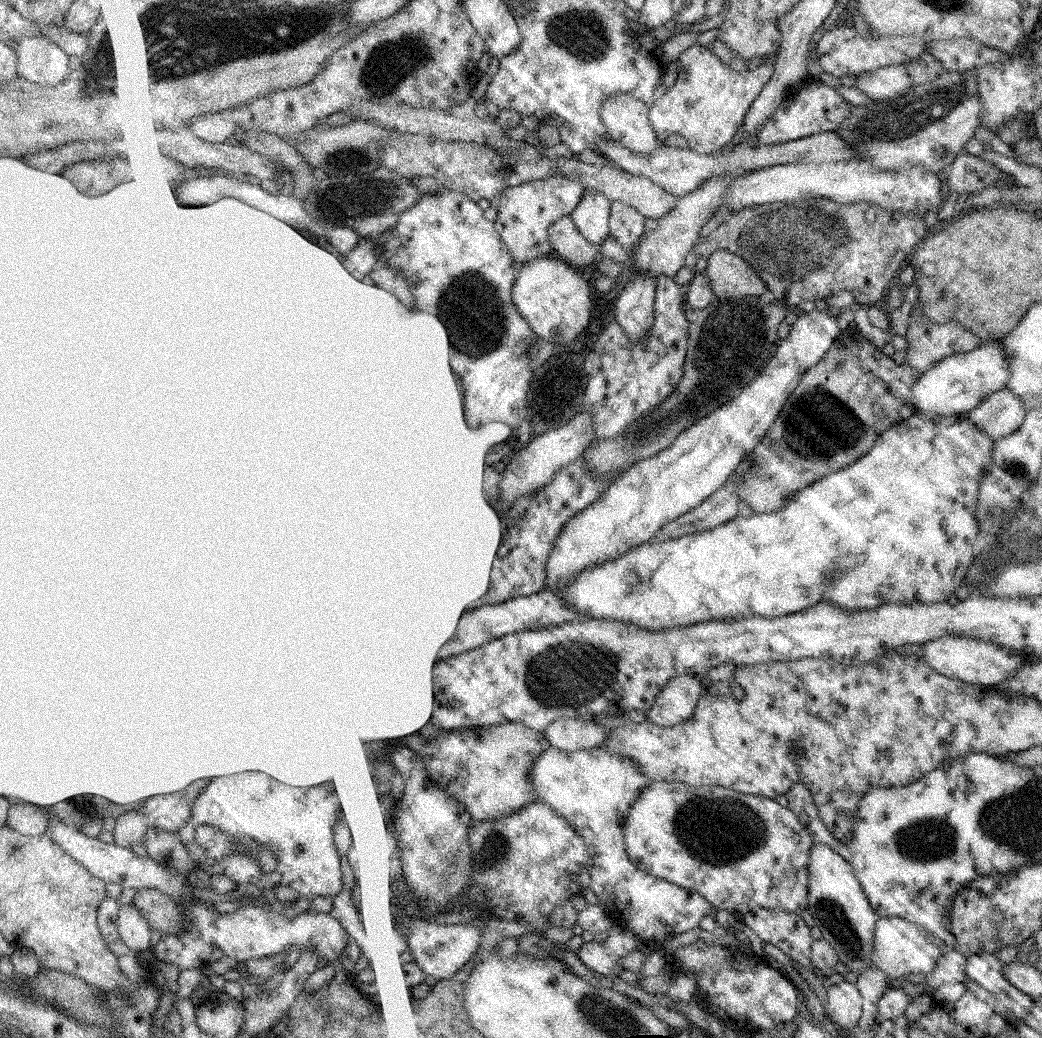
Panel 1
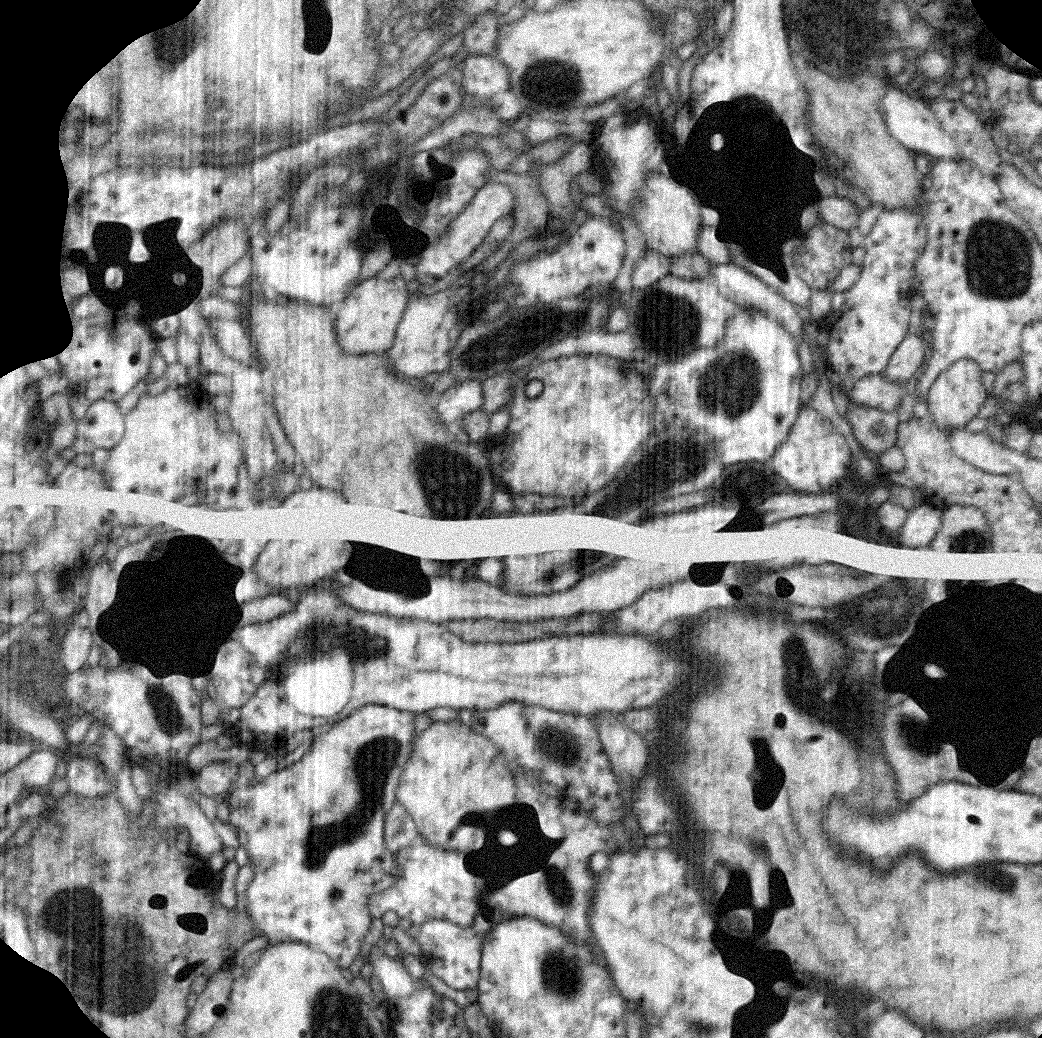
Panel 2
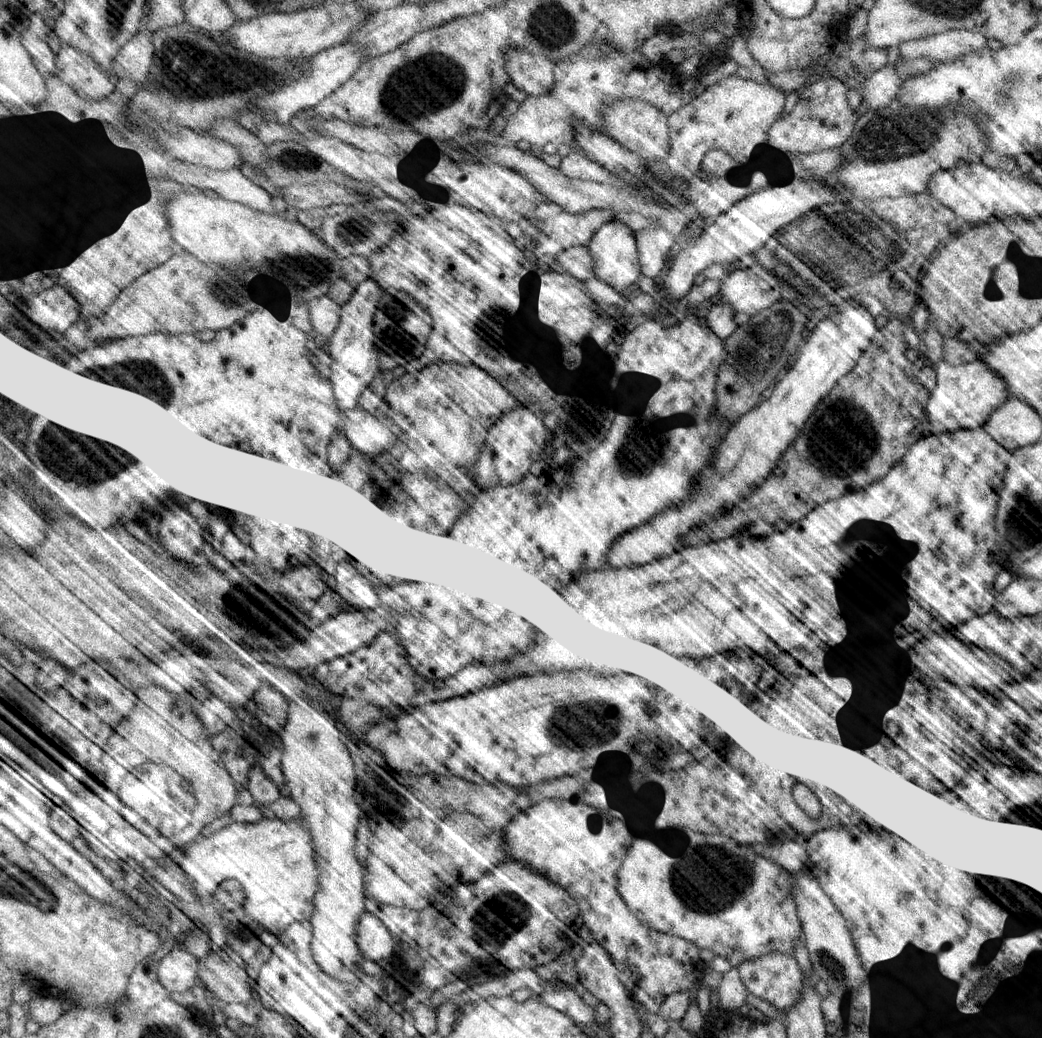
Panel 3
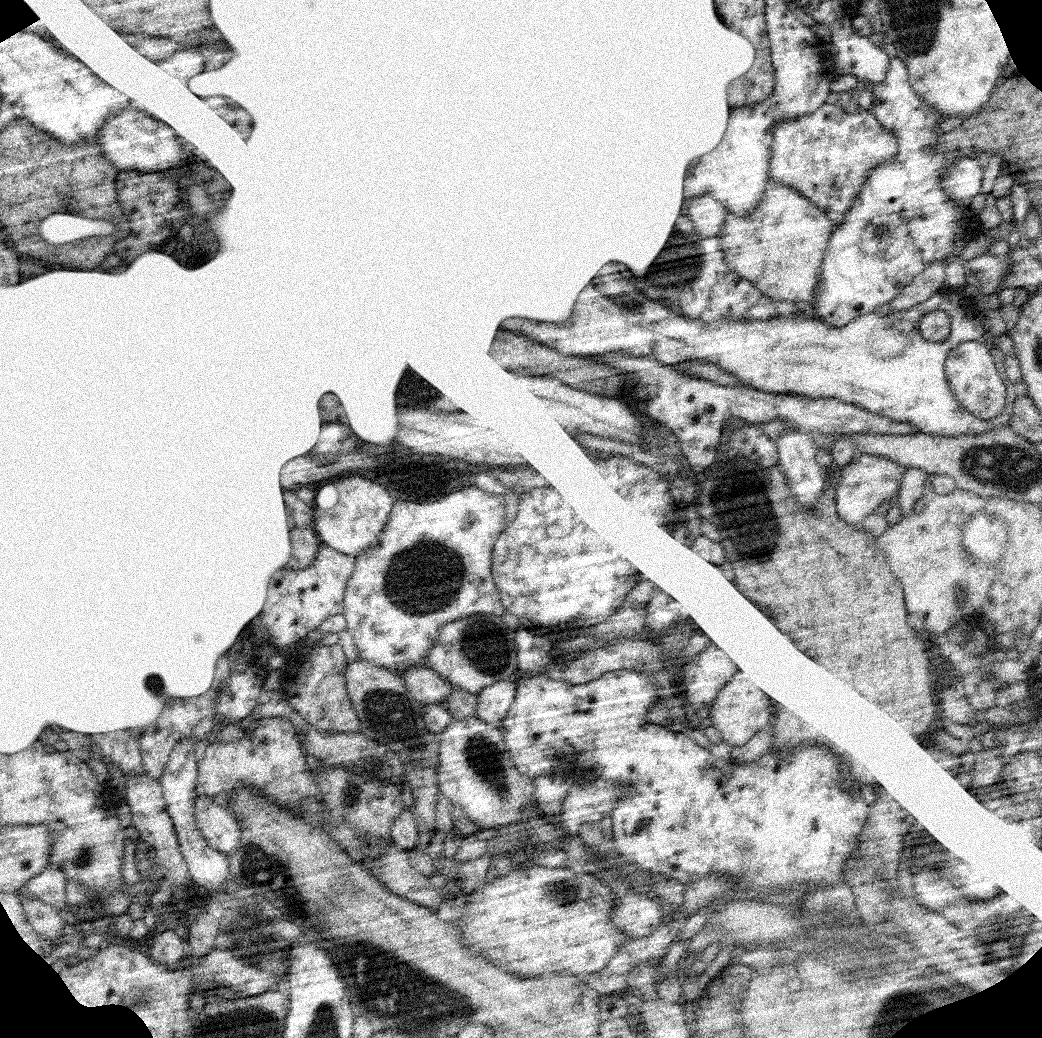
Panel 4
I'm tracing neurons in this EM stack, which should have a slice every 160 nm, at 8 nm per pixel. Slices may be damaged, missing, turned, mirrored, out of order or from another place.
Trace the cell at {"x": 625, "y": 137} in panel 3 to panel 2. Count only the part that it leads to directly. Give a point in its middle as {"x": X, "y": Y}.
{"x": 957, "y": 395}

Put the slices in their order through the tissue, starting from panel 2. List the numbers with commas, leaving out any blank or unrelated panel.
2, 4, 1, 3

